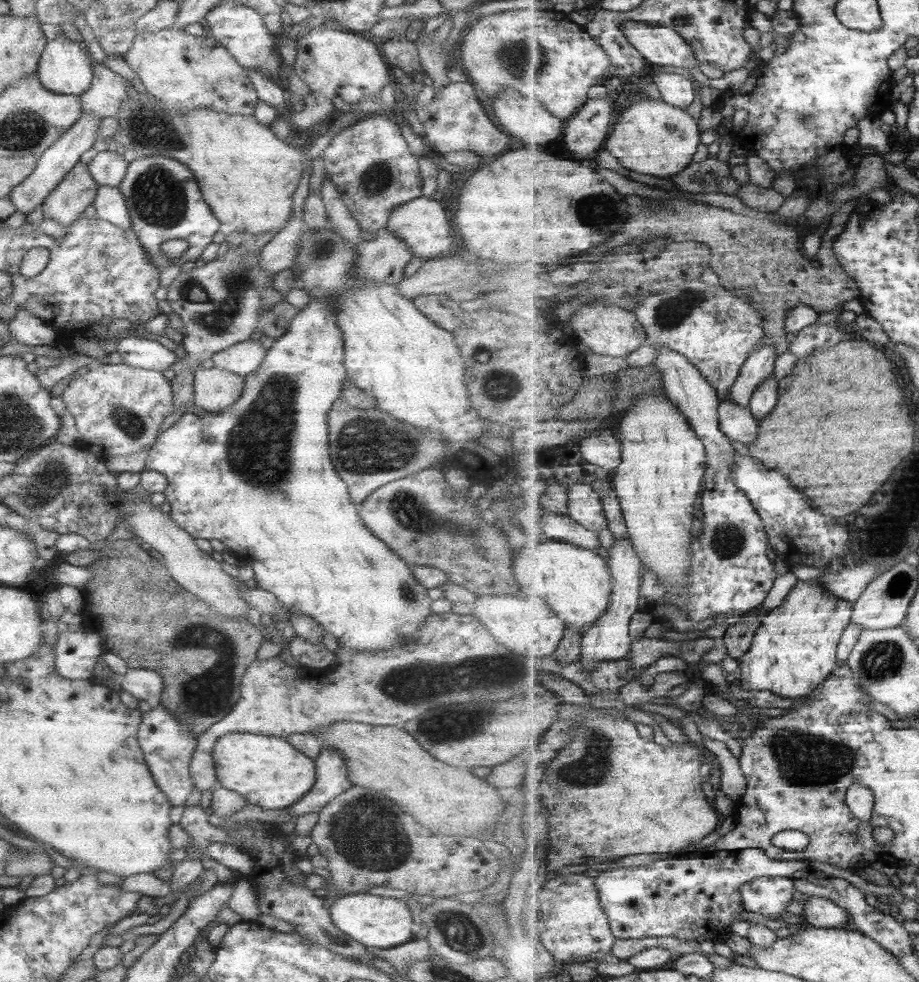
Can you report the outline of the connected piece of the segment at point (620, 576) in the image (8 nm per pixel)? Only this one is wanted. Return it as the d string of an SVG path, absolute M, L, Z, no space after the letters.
M630 535L622 540L614 541L609 550L609 572L613 576L614 591L612 594L612 604L609 605L608 612L604 614L594 625L587 630L582 638L581 645L582 664L584 668L593 668L600 662L616 661L624 659L632 649L633 629L631 627L631 617L641 610L643 603L642 570L644 565L630 541Z

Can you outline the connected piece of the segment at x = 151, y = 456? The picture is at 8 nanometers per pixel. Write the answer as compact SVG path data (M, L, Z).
M310 299L289 321L286 331L277 337L269 349L266 350L259 366L246 374L243 386L237 400L214 414L205 412L192 404L167 429L162 431L149 448L145 456L145 469L157 472L166 479L166 487L162 490L165 503L169 504L169 519L181 527L191 538L203 540L219 540L224 548L232 550L240 564L251 567L257 587L270 592L288 612L298 612L312 618L327 634L335 638L338 647L345 652L375 652L375 650L389 650L396 646L403 646L422 626L422 622L429 616L427 589L419 586L411 576L412 567L389 550L373 533L361 522L357 516L357 507L350 502L345 483L335 474L331 466L331 458L327 448L327 424L325 416L329 406L342 391L341 382L346 378L342 356L342 334L336 323L334 306L327 299Z

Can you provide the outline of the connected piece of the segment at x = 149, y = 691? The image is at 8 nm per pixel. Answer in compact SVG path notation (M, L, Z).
M137 666L115 678L120 690L131 694L137 701L156 701L162 691L162 678L156 672Z

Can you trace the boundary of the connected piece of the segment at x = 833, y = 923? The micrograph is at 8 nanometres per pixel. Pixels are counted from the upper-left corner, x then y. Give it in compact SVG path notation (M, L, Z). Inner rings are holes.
M810 896L805 903L802 917L805 923L821 929L848 929L851 916L842 906L822 896Z

